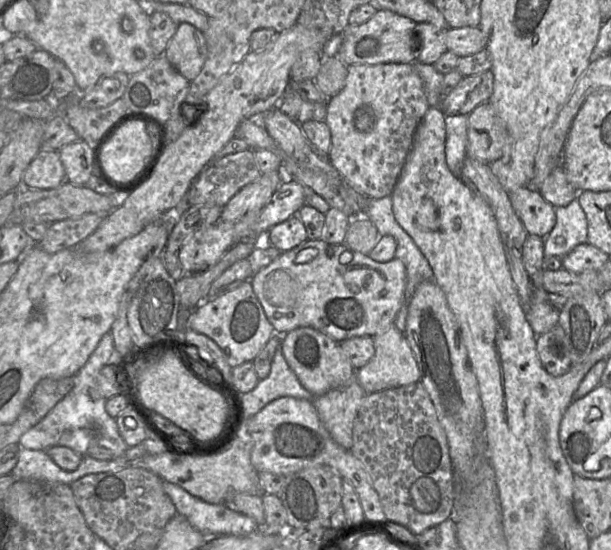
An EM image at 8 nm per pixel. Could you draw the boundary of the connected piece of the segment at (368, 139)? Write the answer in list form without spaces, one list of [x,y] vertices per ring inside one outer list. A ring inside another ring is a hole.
[[[414,63],[348,66],[343,90],[327,101],[325,122],[331,131],[329,159],[343,180],[358,193],[379,199],[391,195],[411,150],[414,135],[430,104]]]

